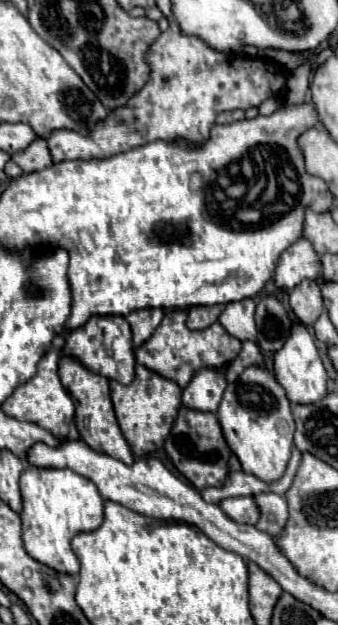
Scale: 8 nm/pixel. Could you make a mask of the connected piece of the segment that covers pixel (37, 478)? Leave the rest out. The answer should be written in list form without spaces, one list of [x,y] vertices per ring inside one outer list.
[[[27,467],[21,475],[21,497],[23,545],[27,553],[59,573],[79,573],[79,561],[71,549],[71,539],[77,533],[93,531],[103,523],[103,499],[97,487],[71,469]]]

